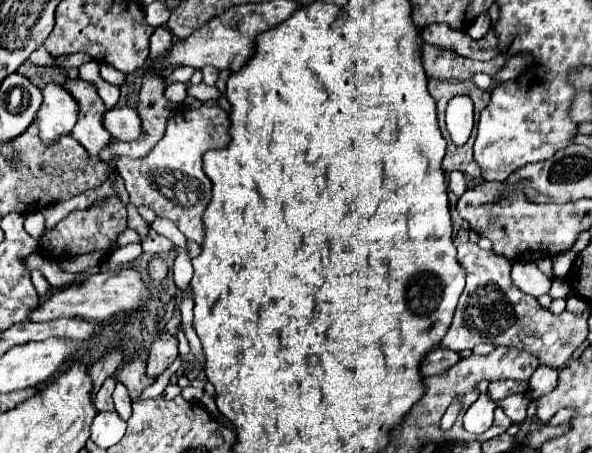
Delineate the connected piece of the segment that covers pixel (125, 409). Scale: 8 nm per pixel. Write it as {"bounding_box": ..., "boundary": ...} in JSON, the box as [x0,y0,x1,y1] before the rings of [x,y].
{"bounding_box":[113,382,131,420],"boundary":[[[117,382],[117,388],[113,392],[113,402],[115,402],[115,412],[119,414],[121,420],[127,420],[131,416],[131,398],[127,394],[127,388]]]}

